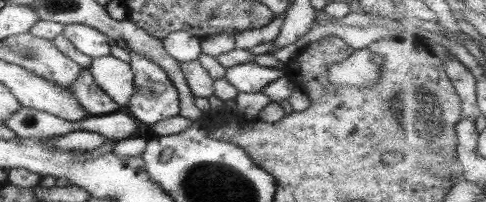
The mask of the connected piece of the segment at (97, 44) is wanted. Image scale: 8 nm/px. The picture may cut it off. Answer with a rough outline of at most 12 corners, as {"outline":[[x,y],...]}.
{"outline":[[67,24],[62,35],[91,59],[110,54],[108,38]]}

